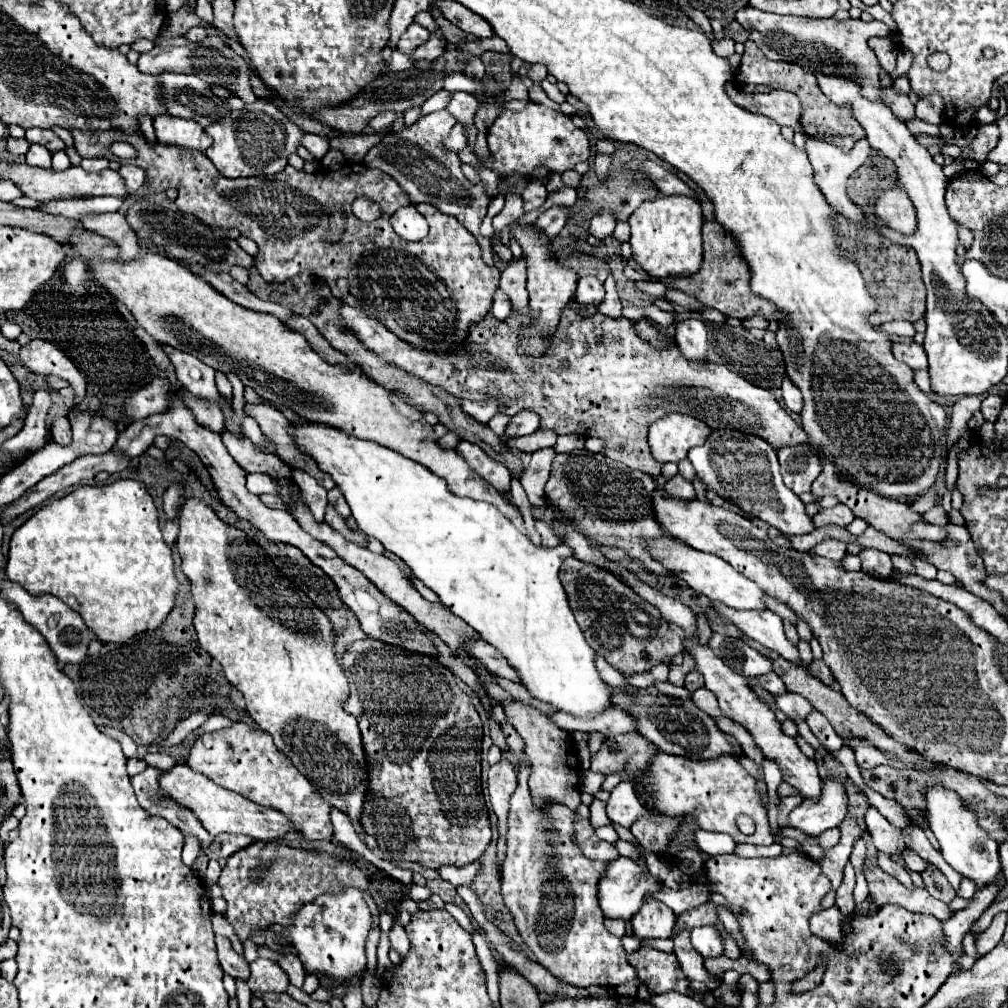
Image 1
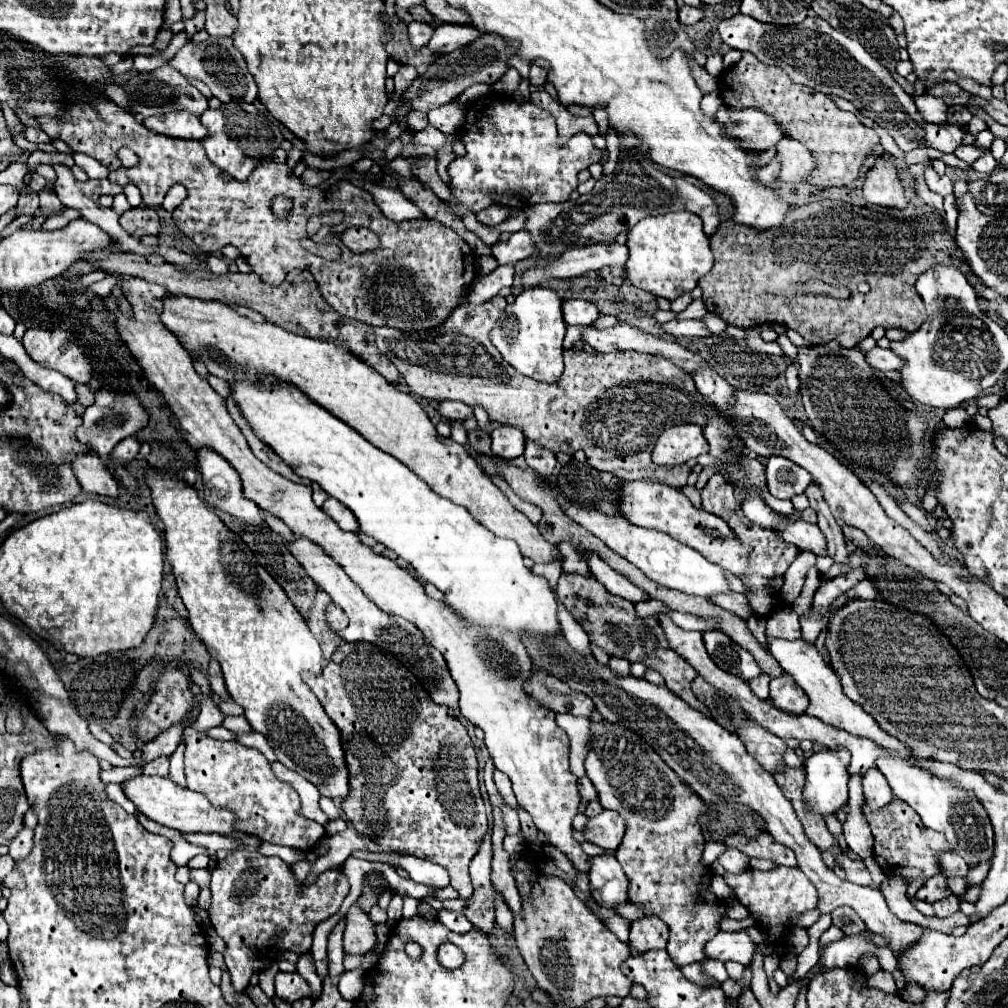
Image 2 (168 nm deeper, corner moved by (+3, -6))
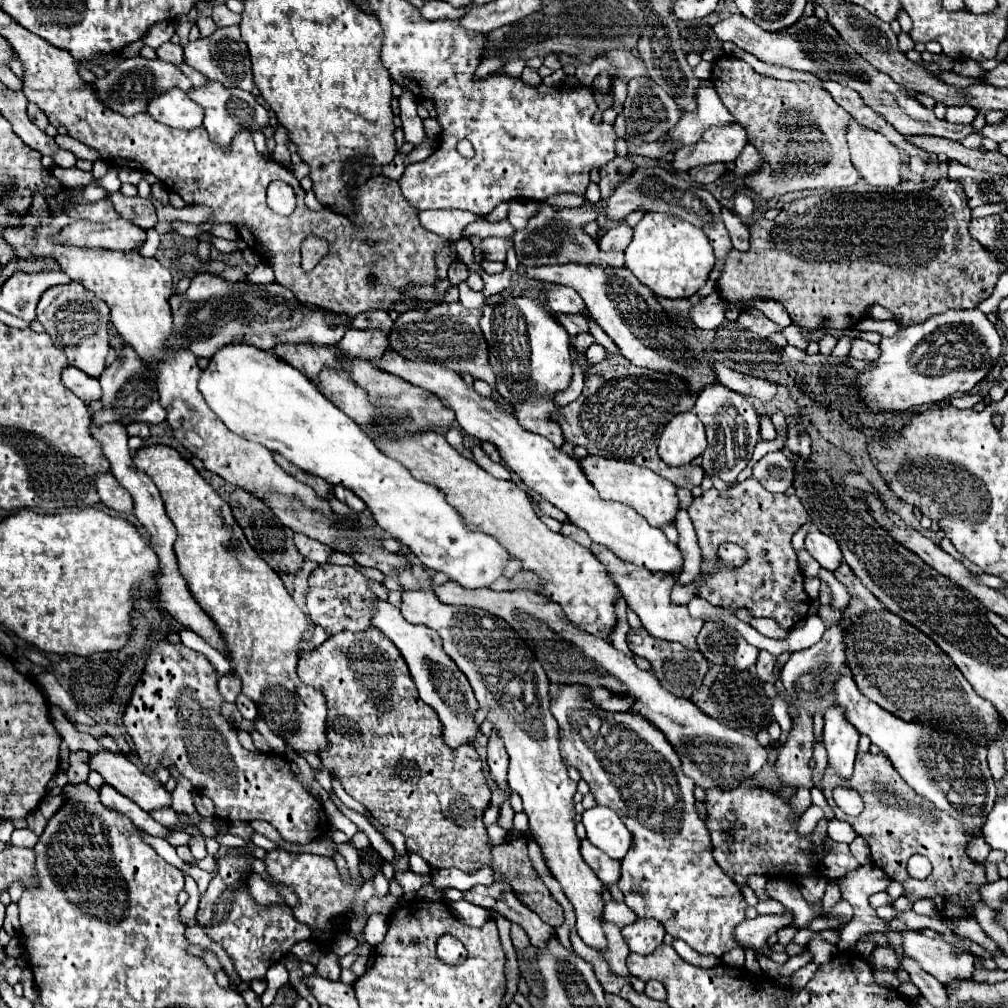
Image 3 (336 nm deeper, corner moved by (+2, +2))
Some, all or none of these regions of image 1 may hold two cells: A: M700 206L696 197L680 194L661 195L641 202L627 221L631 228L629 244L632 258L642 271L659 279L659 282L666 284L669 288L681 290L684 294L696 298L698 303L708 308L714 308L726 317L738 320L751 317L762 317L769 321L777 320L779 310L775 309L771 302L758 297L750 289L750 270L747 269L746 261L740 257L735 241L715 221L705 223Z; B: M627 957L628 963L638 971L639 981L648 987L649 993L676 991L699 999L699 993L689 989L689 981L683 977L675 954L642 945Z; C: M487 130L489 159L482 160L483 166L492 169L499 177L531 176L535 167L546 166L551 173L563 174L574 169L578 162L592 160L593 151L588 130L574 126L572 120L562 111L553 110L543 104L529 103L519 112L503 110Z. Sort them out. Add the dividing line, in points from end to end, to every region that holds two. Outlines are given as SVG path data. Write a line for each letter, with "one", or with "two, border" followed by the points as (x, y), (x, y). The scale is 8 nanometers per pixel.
A: two, border (705, 223), (701, 235), (702, 259), (700, 267), (689, 275), (668, 275), (659, 279)
B: one
C: one

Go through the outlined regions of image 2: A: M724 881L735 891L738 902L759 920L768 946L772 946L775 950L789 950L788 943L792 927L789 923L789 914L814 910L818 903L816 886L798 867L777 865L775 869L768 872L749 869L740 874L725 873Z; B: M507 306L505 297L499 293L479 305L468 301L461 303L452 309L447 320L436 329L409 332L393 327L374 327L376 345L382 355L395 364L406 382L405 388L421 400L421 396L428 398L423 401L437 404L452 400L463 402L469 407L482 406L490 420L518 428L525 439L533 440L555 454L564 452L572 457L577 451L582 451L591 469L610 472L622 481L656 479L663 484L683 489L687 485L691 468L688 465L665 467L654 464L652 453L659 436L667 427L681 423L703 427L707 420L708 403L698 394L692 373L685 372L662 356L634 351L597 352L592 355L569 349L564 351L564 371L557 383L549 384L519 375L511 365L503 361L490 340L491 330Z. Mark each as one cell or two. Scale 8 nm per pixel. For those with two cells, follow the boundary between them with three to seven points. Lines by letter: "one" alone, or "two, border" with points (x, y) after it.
A: one
B: one

